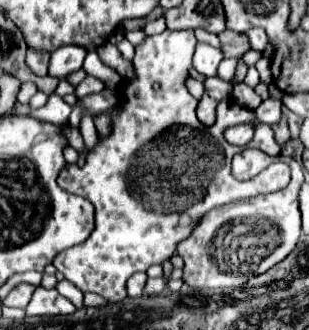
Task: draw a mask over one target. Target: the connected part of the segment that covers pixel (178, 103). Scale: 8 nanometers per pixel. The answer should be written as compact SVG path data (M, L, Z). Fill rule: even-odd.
M165 29L163 33L145 39L145 43L135 49L133 57L135 77L125 79L121 83L119 103L107 109L107 115L113 115L111 133L105 137L99 135L99 141L89 151L83 167L79 167L77 163L67 163L57 177L57 183L65 191L85 197L95 205L95 231L91 233L91 237L73 249L61 251L53 261L57 271L61 271L65 279L71 281L75 287L79 287L83 293L93 291L107 301L121 301L123 297L127 297L125 289L127 279L137 271L147 271L151 265L169 259L175 253L177 245L185 237L189 237L189 233L193 233L201 217L209 213L213 207L243 197L253 197L257 193L277 191L289 183L287 165L271 165L265 171L261 171L257 179L251 181L233 179L231 159L235 153L243 151L243 147L227 143L223 133L231 125L253 121L253 111L229 99L219 103L217 119L211 127L203 125L197 119L197 101L185 85L185 81L189 79L189 63L195 53L195 43L197 39L191 29L183 31ZM155 81L161 83L157 91L153 89Z

